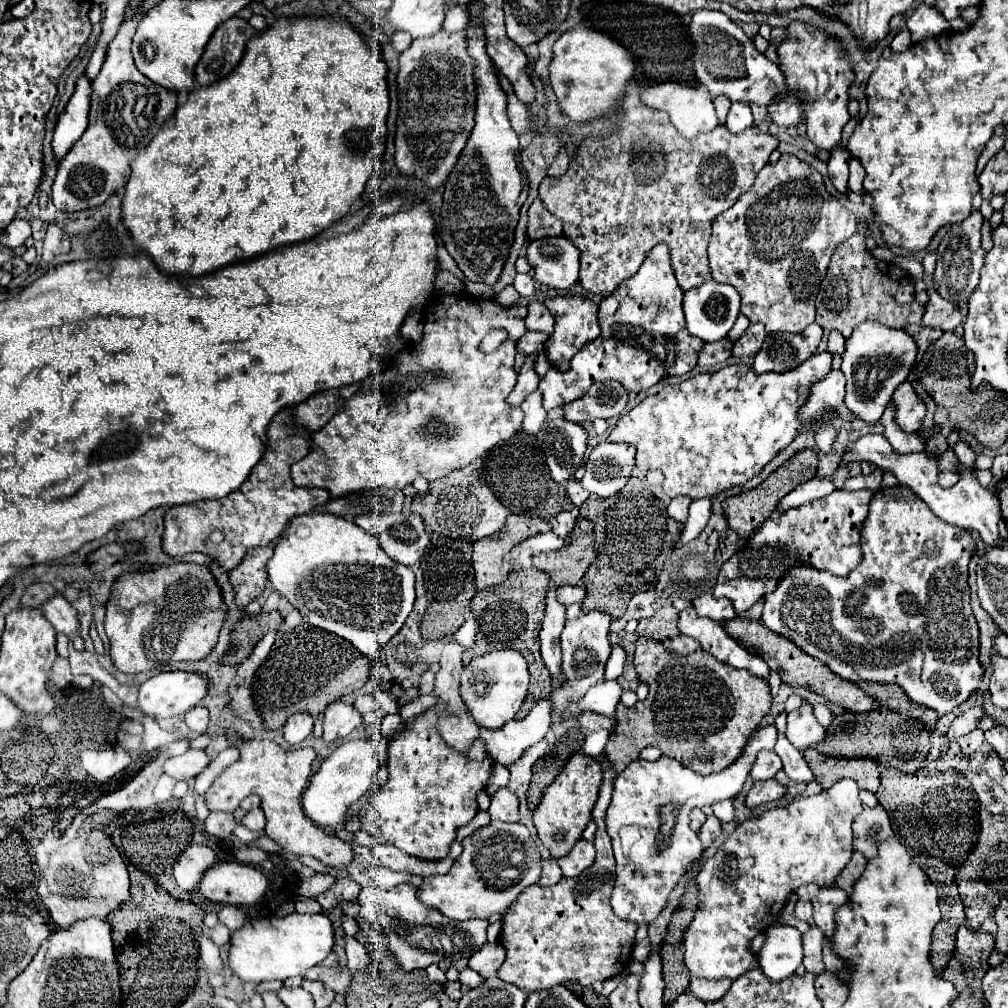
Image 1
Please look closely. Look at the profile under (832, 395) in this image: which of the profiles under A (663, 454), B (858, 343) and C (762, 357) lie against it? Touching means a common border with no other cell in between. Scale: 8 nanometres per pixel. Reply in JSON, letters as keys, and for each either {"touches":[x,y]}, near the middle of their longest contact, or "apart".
{"A":{"touches":[805,398]},"B":{"touches":[845,385]},"C":"apart"}

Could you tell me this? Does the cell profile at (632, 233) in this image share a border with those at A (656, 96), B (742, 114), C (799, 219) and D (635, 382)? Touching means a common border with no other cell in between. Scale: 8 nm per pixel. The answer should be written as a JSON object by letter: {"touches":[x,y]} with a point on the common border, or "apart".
{"A":{"touches":[695,136]},"B":{"touches":[736,133]},"C":{"touches":[721,213]},"D":{"touches":[644,261]}}

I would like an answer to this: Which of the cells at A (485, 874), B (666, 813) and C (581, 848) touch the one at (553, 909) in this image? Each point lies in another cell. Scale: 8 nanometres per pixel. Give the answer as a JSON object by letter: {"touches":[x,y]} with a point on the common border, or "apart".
{"A":{"touches":[519,895]},"B":{"touches":[614,859]},"C":{"touches":[586,867]}}

